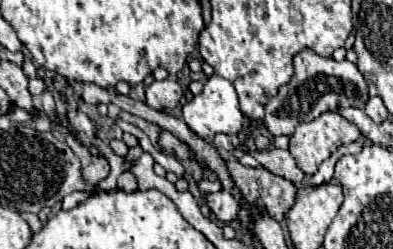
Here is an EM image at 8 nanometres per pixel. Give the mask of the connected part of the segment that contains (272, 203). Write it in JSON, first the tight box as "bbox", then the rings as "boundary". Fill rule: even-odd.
{"bbox":[228,161,296,221],"boundary":[[[228,161],[228,169],[232,169],[232,179],[240,185],[240,191],[250,205],[266,211],[276,221],[286,219],[296,199],[294,183],[264,167],[244,167],[238,161]]]}

